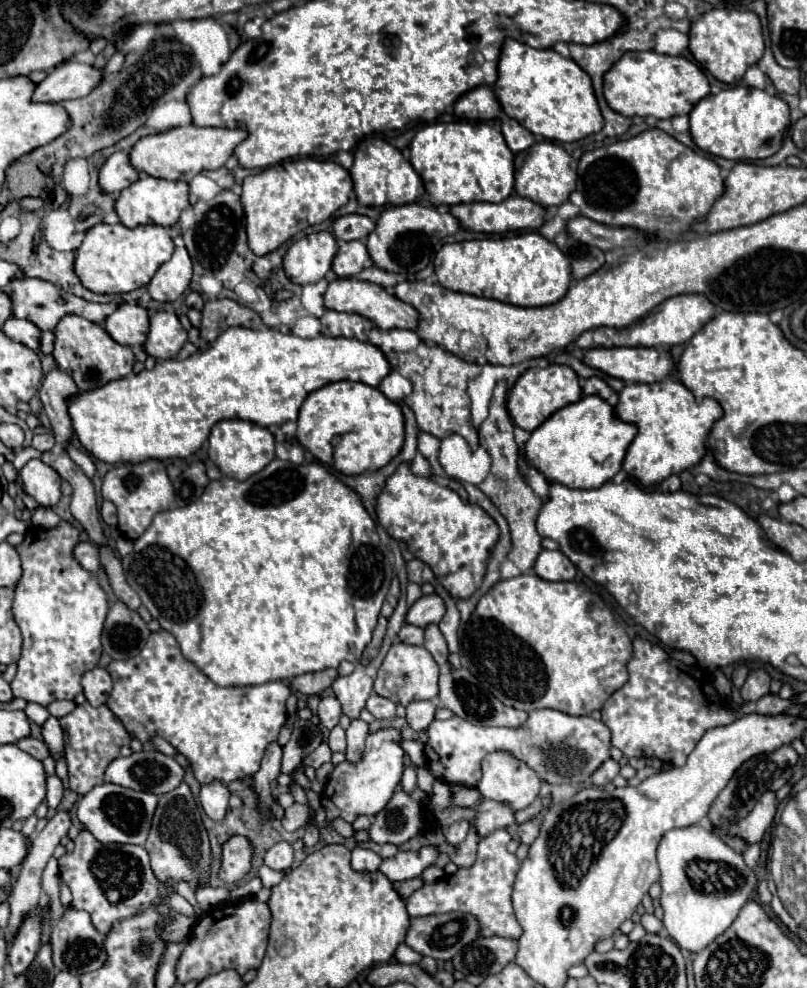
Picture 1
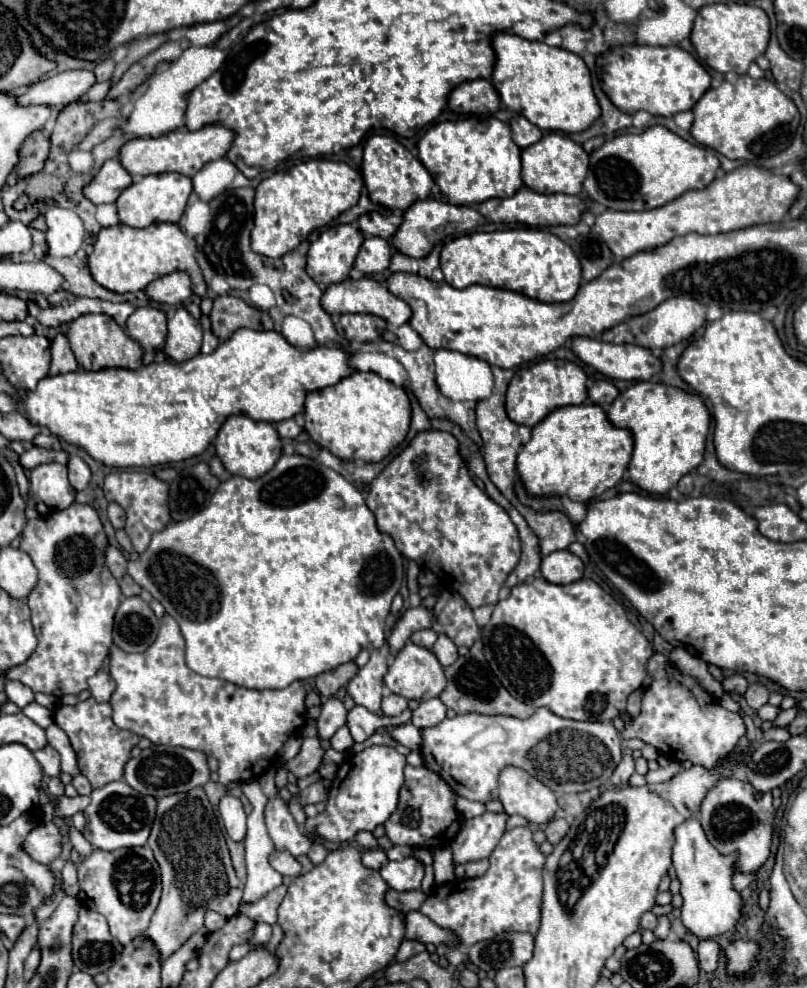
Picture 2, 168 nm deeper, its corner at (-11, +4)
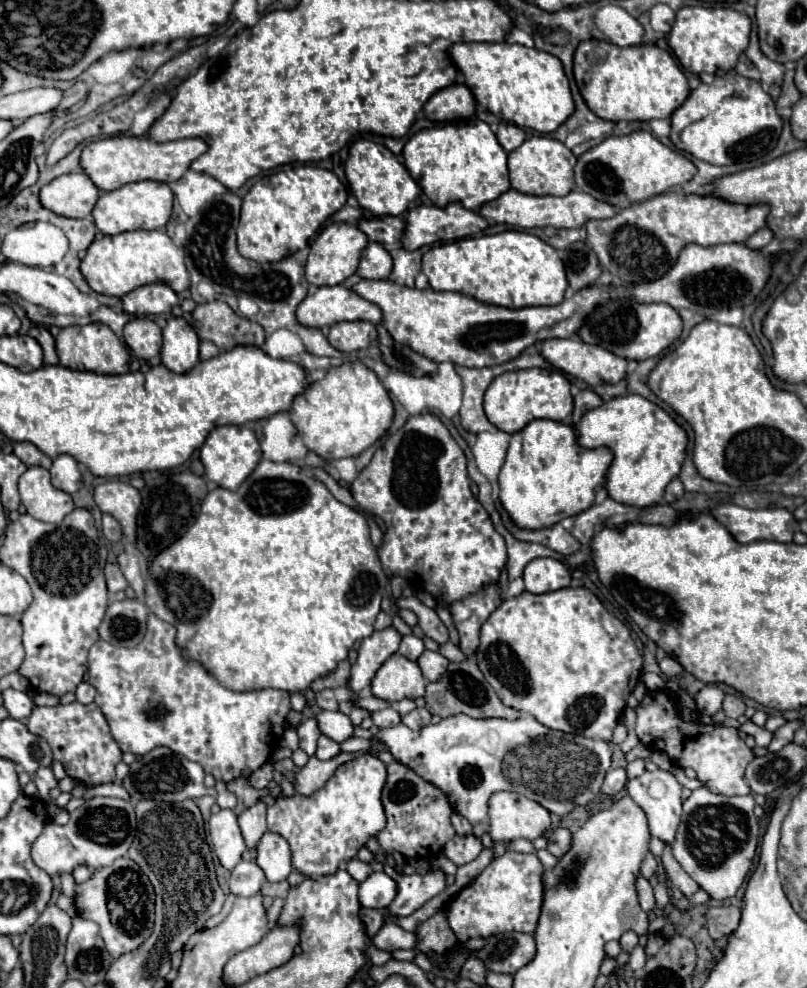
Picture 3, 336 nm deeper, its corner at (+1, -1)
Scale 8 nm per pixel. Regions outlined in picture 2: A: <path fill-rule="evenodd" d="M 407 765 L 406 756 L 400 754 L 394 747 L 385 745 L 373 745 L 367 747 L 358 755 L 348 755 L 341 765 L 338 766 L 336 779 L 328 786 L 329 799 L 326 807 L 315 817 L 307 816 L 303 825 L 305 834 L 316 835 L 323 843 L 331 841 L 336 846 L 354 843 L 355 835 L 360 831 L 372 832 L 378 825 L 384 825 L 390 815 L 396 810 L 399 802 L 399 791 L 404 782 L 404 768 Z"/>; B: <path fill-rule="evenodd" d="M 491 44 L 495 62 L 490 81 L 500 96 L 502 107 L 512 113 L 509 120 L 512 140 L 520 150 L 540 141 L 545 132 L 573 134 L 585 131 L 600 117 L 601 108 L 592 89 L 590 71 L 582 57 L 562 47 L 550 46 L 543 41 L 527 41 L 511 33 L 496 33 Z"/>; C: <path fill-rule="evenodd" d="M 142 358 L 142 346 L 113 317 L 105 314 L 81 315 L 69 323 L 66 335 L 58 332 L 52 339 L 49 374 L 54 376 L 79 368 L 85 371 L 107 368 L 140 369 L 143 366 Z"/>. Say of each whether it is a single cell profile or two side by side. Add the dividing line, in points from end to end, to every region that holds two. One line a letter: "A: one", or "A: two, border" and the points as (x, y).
A: one
B: two, border (512, 114), (519, 113), (523, 115), (543, 133)
C: two, border (67, 334), (69, 346), (79, 367)

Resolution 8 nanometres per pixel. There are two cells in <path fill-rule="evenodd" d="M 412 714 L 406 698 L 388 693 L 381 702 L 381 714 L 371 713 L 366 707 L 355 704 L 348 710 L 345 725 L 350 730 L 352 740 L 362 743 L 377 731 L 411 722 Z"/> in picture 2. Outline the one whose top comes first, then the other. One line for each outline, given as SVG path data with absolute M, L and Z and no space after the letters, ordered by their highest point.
M388 693L384 695L381 702L381 715L386 717L397 717L408 708L408 700L402 695Z
M354 705L348 710L346 724L350 730L350 736L356 743L362 743L377 731L386 730L388 727L404 725L411 722L413 711L406 709L397 717L386 717L380 713L371 713L361 705Z

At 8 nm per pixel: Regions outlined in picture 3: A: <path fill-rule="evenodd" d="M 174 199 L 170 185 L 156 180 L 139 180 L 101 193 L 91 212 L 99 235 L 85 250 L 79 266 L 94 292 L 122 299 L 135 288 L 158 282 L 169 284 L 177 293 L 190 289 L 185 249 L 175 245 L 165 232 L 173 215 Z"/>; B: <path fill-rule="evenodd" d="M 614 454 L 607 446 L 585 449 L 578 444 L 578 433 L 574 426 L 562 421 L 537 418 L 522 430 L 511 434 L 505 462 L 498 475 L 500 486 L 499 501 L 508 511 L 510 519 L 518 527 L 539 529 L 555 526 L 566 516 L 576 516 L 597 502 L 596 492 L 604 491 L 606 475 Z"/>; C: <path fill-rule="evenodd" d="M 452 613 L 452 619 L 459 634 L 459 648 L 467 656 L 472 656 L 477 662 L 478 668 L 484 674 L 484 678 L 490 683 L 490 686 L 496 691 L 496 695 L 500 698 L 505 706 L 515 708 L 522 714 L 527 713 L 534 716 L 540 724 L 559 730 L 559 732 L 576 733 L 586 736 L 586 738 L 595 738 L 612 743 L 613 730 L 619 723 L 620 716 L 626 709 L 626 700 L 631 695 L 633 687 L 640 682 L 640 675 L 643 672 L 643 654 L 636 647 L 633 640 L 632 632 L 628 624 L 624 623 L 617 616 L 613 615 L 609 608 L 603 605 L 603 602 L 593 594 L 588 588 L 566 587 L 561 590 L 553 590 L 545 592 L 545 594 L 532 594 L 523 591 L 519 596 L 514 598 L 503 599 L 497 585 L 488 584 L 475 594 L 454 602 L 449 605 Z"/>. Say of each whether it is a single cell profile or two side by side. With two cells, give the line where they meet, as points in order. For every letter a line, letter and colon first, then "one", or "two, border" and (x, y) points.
A: two, border (164, 230), (162, 228), (151, 230), (134, 229), (120, 231), (113, 235), (99, 234)
B: one
C: two, border (503, 599), (483, 622), (473, 657)

